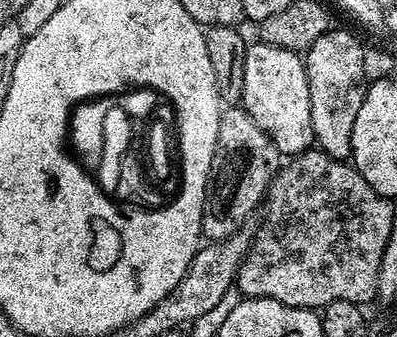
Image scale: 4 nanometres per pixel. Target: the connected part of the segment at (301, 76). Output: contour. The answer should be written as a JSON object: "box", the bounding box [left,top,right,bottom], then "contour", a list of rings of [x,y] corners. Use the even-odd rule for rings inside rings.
{"box":[241,45,315,155],"contour":[[[257,45],[246,47],[241,109],[246,110],[248,116],[252,116],[256,125],[269,136],[279,155],[300,155],[315,145],[306,63],[291,50]]]}

